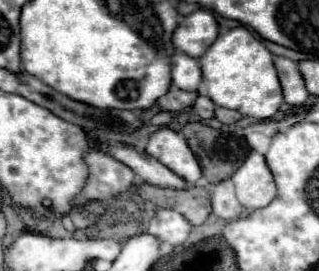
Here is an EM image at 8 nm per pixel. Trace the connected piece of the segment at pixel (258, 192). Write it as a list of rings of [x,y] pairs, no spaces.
[[[250,146],[249,148],[245,163],[235,171],[231,181],[235,183],[239,203],[245,209],[255,211],[267,207],[275,199],[277,189],[263,153],[253,150]]]

